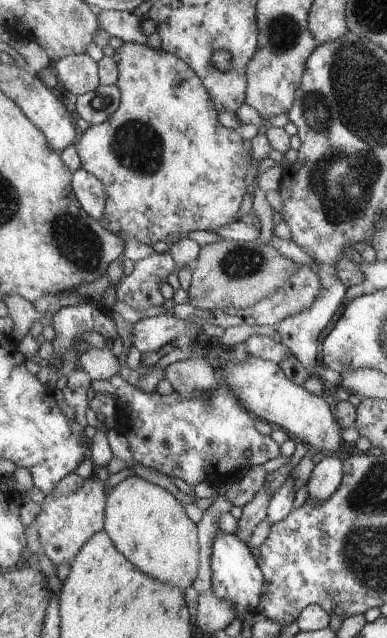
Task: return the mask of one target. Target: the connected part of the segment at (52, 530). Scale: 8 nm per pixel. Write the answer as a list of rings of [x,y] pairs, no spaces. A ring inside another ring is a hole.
[[[92,475],[84,479],[80,489],[70,495],[58,495],[50,492],[47,494],[41,511],[38,513],[34,523],[39,531],[40,543],[50,561],[55,566],[71,563],[73,558],[81,551],[82,546],[97,534],[105,529],[105,507],[108,501],[105,484]]]

